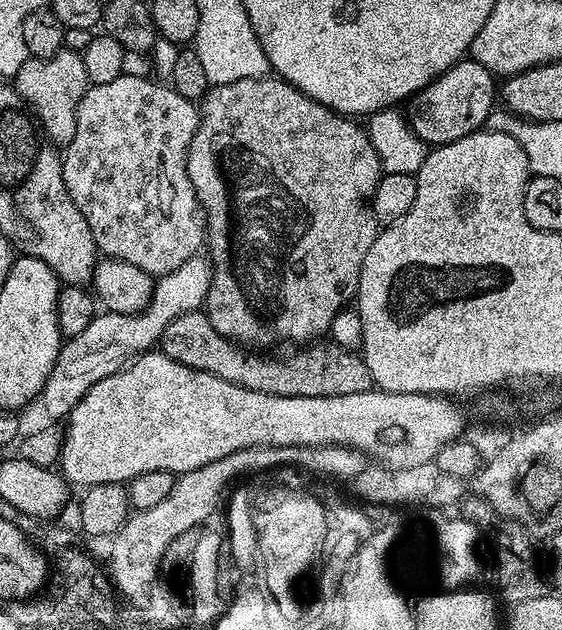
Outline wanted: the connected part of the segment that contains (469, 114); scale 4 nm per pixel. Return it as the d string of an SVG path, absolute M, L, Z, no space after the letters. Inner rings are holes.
M465 57L407 100L406 118L410 130L425 145L453 143L481 130L495 103L498 103L497 76L475 59Z

